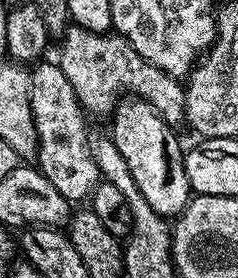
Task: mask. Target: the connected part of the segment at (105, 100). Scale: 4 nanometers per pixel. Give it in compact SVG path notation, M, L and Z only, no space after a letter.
M72 23L64 30L62 40L64 42L60 45L58 58L60 70L62 75L66 75L66 79L70 79L74 95L89 114L108 112L111 114L121 98L131 95L133 98L150 103L150 107L154 107L156 114L168 125L176 127L179 126L179 121L185 120L185 86L177 78L166 75L166 71L162 71L154 63L142 59L142 55L138 55L132 44L119 33L115 31L95 33Z

